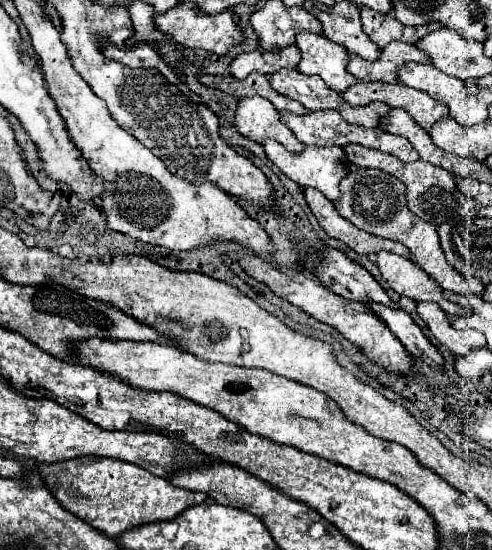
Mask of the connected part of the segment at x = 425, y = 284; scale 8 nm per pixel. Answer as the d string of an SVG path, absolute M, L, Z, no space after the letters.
M381 251L377 253L377 267L383 273L383 279L399 293L413 301L437 303L449 317L469 317L469 309L455 305L445 297L441 285L429 277L423 269L413 265L409 259Z

